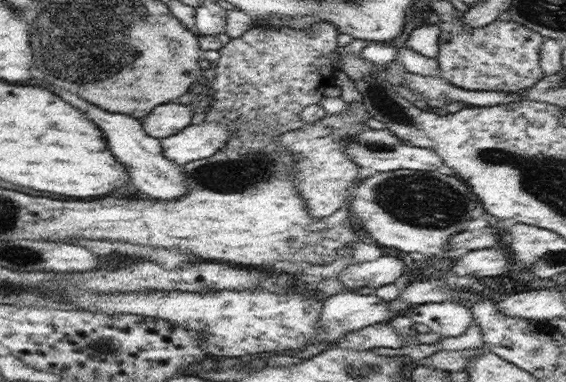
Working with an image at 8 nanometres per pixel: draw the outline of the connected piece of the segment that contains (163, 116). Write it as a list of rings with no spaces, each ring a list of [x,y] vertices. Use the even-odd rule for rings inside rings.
[[[162,104],[150,112],[144,120],[144,130],[148,136],[166,138],[190,126],[194,111],[184,104]]]

